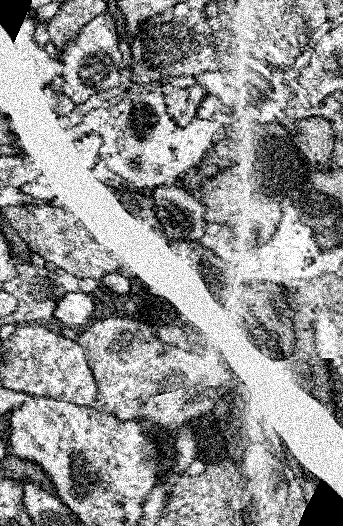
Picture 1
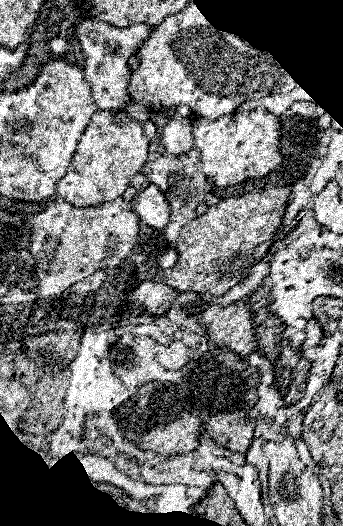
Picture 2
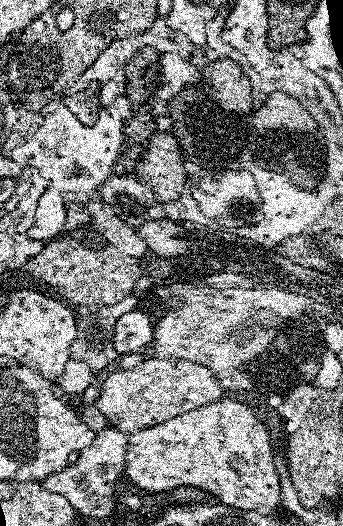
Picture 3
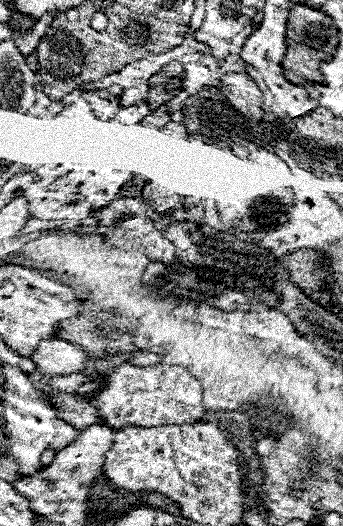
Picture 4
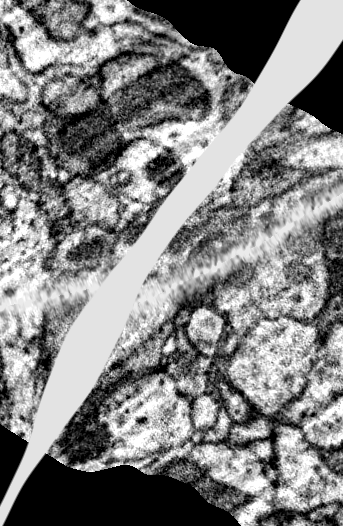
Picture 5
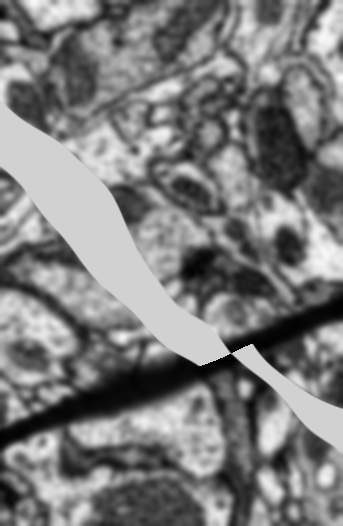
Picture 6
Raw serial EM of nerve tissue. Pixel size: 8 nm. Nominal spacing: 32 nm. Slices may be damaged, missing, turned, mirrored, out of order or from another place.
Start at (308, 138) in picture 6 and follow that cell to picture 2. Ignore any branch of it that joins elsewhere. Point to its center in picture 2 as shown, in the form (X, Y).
(234, 431)

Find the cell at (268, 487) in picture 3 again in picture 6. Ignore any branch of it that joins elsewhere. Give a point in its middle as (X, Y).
(173, 405)

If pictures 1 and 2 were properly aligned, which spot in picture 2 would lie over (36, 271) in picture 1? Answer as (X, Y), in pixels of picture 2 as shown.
(203, 191)

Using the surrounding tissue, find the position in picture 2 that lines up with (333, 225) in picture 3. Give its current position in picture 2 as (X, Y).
(48, 389)

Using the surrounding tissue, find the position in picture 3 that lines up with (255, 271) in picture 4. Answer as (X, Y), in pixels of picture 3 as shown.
(250, 259)

